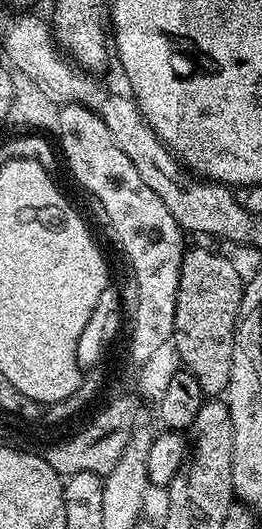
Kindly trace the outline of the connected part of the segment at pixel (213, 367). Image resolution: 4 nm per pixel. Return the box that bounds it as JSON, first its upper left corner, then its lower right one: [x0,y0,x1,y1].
[172,248,244,395]

